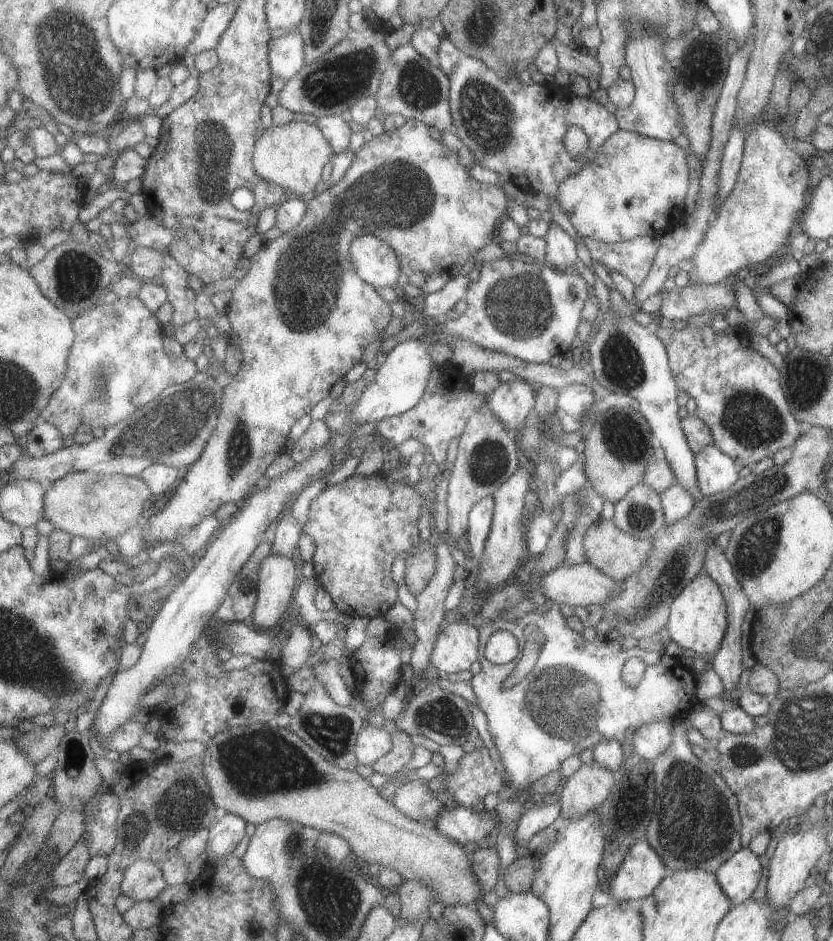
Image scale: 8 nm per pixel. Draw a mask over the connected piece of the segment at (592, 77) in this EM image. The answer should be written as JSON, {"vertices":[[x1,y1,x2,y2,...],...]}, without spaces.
{"vertices":[[553,40,557,44,557,54,559,54,559,70,557,72,565,72,565,74,577,74,579,78,587,78,589,82,595,82,603,78,603,66,597,54,587,54,583,48,575,48,575,46,565,46,559,44,557,40]]}

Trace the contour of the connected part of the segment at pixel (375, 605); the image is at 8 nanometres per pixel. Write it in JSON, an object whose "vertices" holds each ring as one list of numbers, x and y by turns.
{"vertices":[[375,472,369,476,355,474,335,486,327,486,327,490,311,504,309,520,305,526,305,534,311,536,315,542,315,554,311,562,321,580,321,588,331,594,339,612,367,620,385,618,399,596,399,586,391,578,395,558,401,554,413,554,423,548,421,518,427,502,429,496,421,488,409,484,407,480,391,482,389,476,385,476,383,472]]}

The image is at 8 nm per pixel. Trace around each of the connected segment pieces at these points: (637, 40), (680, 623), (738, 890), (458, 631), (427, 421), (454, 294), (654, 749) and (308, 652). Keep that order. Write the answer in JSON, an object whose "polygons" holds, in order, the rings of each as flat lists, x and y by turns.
{"polygons":[[[639,26,633,28,635,38,627,46,627,64,631,68,631,78,637,84,637,96,627,108,617,108,615,116,619,122,619,130,633,132,639,136,647,136,653,140,663,140,663,142,673,142,679,138,683,132,683,118,679,114,679,106,673,96,673,80,677,78,677,72,673,68,673,62,669,62,663,56,663,40,653,38,643,34]],[[699,574,675,600,671,618,667,624,669,638,683,650,691,650,701,658,717,658,723,638,727,638,727,626,731,624,731,614,727,612,727,598,715,580,707,574]],[[745,846,723,862,723,868,717,872,717,878,723,888,723,896,731,900,731,906,737,906,751,896,759,880,759,870,761,868,757,858]],[[461,620,459,624,447,626,439,634,431,666,445,676,457,676,479,662,479,650,481,630,477,630,471,620]],[[447,360,443,364,435,362,431,382,427,384,427,394,423,394,423,398,419,400,419,406,415,406,413,410,409,410,405,414,379,422,375,436,383,436,385,440,389,440,395,446,399,446,407,438,415,438,425,448,429,448,433,464,443,466,443,464,447,464,447,454,451,452,451,448,449,448,451,442,453,440,461,442,463,434,467,432,471,416,479,408,487,406,487,402,489,402,489,396,475,392,473,378,469,374,465,374,459,366,455,366,453,360]],[[467,276,451,278,449,284,443,290,439,290,435,294,429,294,425,298,425,308,421,310,421,314,431,318,433,322,449,318,451,316,451,308,459,300,467,300,469,286,471,286,471,278,467,278]],[[645,724,633,732,633,752,643,760,653,760,665,756,667,746,673,744,675,726,669,724]],[[295,626,293,634,287,638,287,644,283,648,283,658,279,660,279,670,293,670,299,672,303,668,309,668,309,658,315,652,315,644,313,644,315,636,311,634,311,630]]]}

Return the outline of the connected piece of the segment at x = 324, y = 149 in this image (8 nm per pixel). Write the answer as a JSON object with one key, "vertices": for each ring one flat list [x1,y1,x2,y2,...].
{"vertices":[[291,120,285,124,275,124,259,136,255,142,253,164,255,174,259,174,261,180,277,184,285,192,293,192,299,198,313,198,313,192,321,182,321,172,331,156,333,150,317,126,303,120]]}

